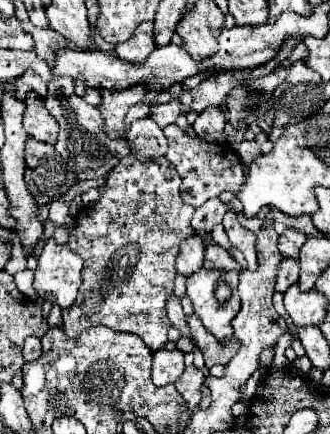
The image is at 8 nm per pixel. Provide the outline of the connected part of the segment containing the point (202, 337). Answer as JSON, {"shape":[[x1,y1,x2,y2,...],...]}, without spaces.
{"shape":[[196,314,186,316,186,322,188,322,188,328,190,328,190,334,192,334,194,344,204,354,206,366,214,366,216,362,220,362,220,364,228,364,230,362,230,358,236,354,238,344,240,344,236,336,230,336,230,338,224,338,224,340,216,340,202,326,202,320]]}

